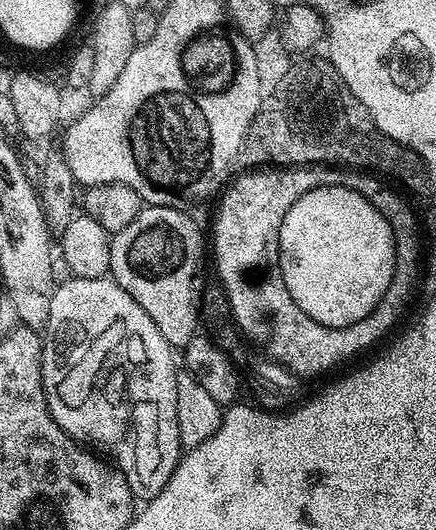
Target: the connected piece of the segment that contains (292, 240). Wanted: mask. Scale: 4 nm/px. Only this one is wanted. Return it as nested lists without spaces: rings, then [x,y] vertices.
[[[343,186],[308,189],[295,203],[295,207],[291,207],[291,211],[287,211],[287,215],[283,219],[280,263],[283,283],[287,283],[287,291],[291,291],[291,299],[295,299],[295,303],[299,303],[299,307],[303,307],[303,311],[307,315],[311,315],[311,319],[315,319],[315,323],[323,323],[327,327],[347,327],[351,323],[359,323],[359,319],[366,317],[377,306],[379,299],[383,299],[383,295],[391,283],[393,268],[395,267],[393,232],[387,223],[387,219],[383,219],[383,215],[379,215],[377,208],[363,195]]]

